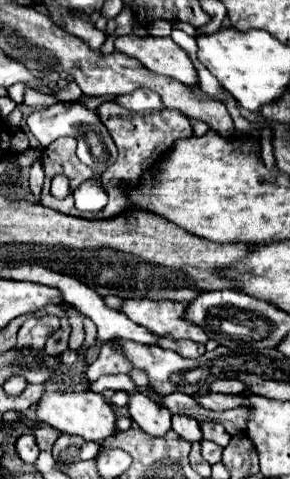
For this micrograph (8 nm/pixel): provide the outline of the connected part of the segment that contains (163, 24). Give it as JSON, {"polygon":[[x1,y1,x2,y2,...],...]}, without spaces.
{"polygon":[[153,21,153,25,149,27,149,35,155,35,155,37,169,37,172,29,172,24,169,23,169,21]]}

